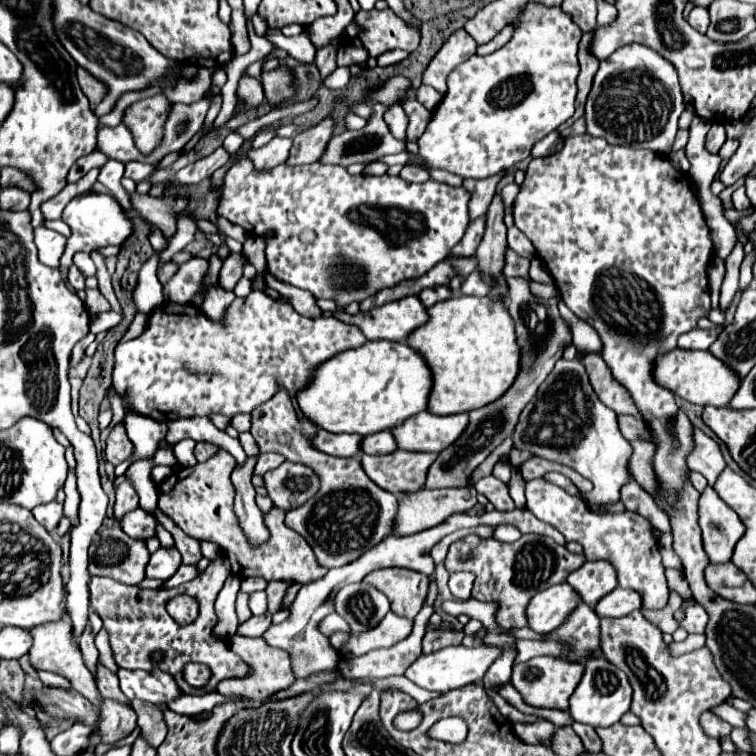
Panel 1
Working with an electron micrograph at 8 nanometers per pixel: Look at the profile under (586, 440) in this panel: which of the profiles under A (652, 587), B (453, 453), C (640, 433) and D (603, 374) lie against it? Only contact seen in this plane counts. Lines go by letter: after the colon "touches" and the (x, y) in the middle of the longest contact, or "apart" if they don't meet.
A: touches (586, 502)
B: touches (535, 395)
C: touches (620, 431)
D: touches (593, 389)

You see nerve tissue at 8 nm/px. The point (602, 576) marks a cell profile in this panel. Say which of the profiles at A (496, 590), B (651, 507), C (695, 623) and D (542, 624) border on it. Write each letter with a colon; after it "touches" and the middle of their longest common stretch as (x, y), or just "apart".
A: touches (575, 569)
B: apart
C: apart
D: touches (574, 590)

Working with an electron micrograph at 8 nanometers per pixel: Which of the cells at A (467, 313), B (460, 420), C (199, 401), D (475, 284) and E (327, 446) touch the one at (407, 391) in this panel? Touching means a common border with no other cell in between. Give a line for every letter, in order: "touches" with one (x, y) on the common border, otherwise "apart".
A: touches (427, 367)
B: touches (407, 418)
C: touches (324, 362)
D: apart
E: touches (341, 432)

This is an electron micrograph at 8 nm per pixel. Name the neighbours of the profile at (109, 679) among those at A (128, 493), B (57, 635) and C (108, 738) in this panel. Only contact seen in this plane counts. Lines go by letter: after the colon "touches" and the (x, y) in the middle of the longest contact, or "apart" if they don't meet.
A: apart
B: touches (97, 688)
C: touches (117, 701)

